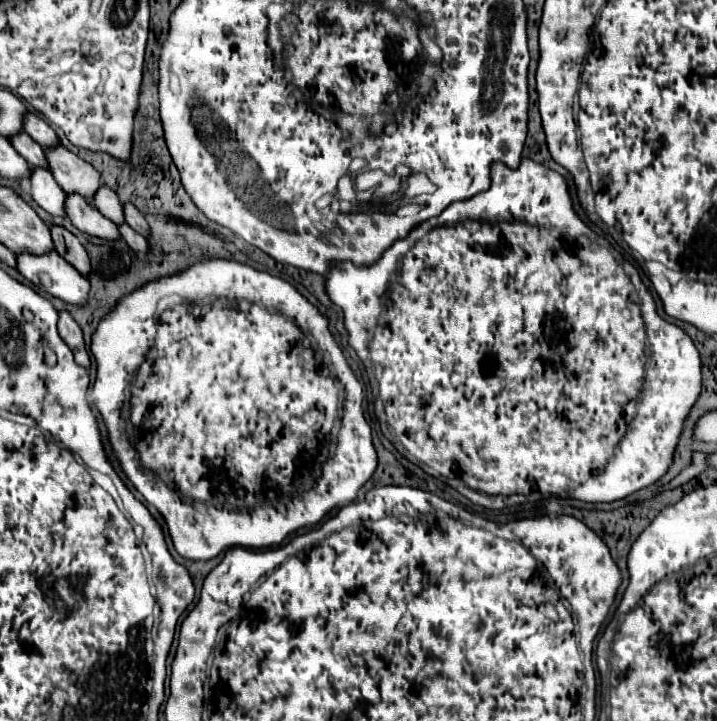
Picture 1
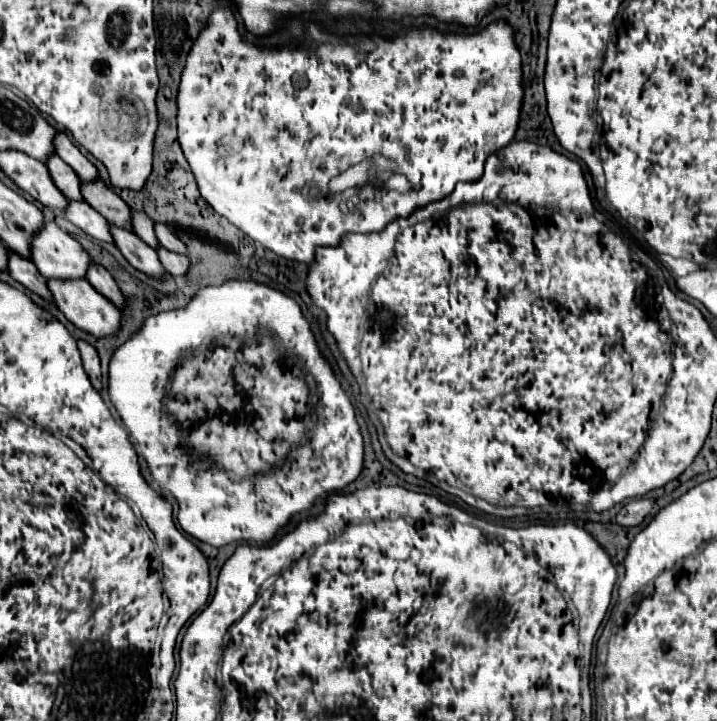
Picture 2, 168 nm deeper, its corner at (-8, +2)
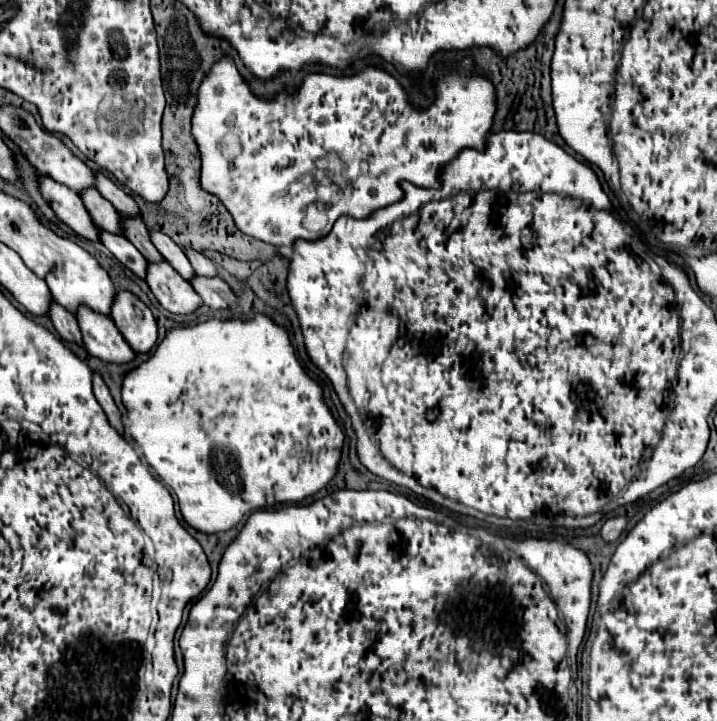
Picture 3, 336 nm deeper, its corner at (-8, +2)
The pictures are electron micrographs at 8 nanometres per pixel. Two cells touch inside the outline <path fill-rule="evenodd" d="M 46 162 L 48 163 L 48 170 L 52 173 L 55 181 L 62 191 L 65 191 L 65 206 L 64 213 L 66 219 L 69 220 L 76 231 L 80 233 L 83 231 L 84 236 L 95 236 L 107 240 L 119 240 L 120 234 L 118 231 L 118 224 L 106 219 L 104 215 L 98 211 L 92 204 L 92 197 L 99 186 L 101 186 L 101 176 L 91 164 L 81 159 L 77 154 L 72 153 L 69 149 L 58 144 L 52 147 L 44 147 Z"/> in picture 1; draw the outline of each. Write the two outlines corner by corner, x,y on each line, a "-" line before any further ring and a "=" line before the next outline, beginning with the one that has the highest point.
58,144
52,147
44,147
48,170
62,191
77,193
92,203
92,197
99,186
101,176
91,164
81,159
77,154
=
66,193
65,198
65,206
64,206
64,213
66,219
69,220
73,226
76,228
76,231
80,233
83,231
84,236
95,236
101,239
107,240
119,240
120,234
118,231
118,224
113,223
113,221
106,219
104,215
98,211
96,207
89,201
86,201
82,195
77,193

